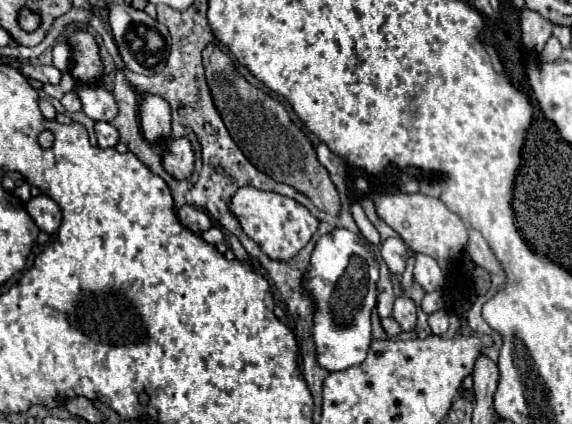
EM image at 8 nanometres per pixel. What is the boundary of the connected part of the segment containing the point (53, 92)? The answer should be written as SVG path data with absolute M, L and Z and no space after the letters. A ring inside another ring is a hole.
M66 76L66 84L58 84L58 86L52 86L52 84L46 84L42 90L48 94L48 96L52 96L52 98L62 98L66 92L70 92L72 88L76 86L76 82L72 80L72 76Z

